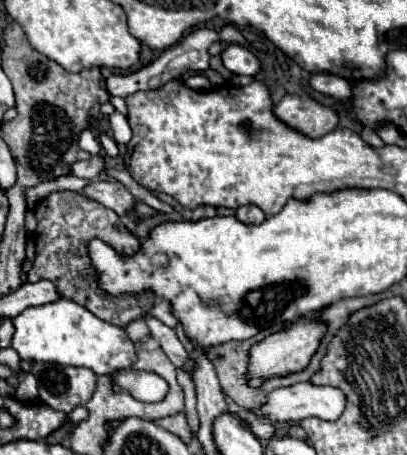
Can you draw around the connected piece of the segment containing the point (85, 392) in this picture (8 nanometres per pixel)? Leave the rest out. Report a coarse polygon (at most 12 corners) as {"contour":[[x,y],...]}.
{"contour":[[30,362],[40,400],[58,412],[84,406],[96,384],[88,368]]}

